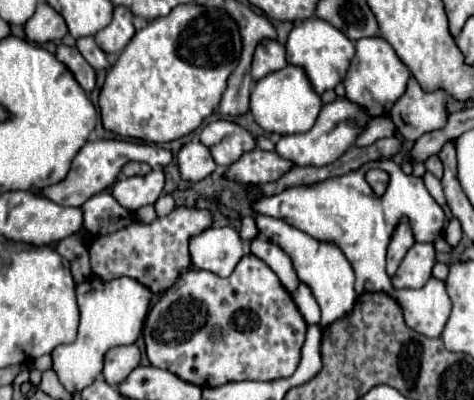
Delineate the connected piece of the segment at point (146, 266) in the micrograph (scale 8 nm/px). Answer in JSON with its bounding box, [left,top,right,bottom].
[90,207,212,293]

